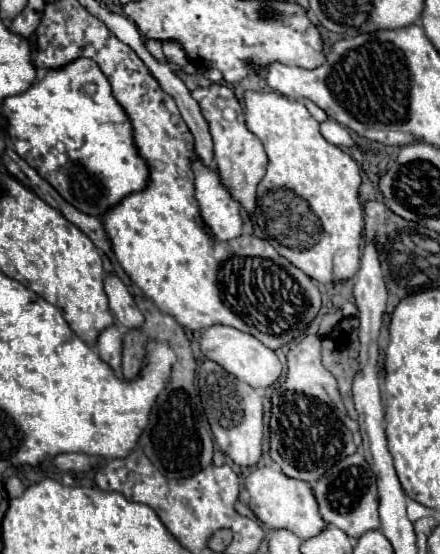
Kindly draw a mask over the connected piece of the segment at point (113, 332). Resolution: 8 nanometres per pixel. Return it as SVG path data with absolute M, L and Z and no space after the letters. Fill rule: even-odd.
M110 326L106 328L100 336L98 336L98 344L96 344L98 356L114 370L120 372L122 370L122 336L118 326Z

